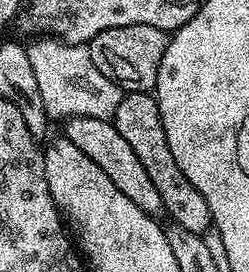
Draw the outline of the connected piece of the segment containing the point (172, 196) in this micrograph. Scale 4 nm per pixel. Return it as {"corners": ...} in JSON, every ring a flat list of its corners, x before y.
{"corners":[[132,90,124,93,121,104,116,106,117,112,113,121,117,132,121,132,121,137,133,147,133,153,137,155,137,160,141,160,142,166,145,167,145,173,153,179,157,192,161,192,161,200,163,201,166,217,171,217,170,221,174,225,185,228,188,232,206,234,208,230,212,229,209,204,205,204,205,196,201,196,201,192,197,192,197,188,193,188,193,184,189,184,189,179,185,177,185,172,181,172,177,160,173,160,173,152,169,149,169,140,165,140,165,124,161,124,161,112,155,103,154,93]]}

